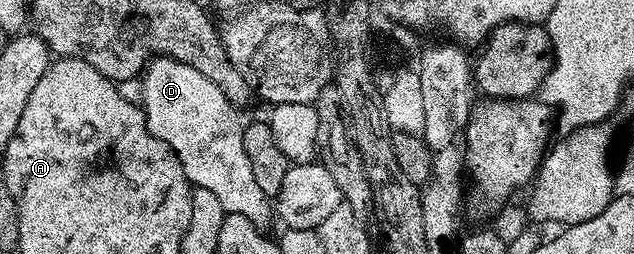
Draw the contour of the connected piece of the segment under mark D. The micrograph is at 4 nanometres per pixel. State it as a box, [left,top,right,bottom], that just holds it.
[142,57,274,230]

